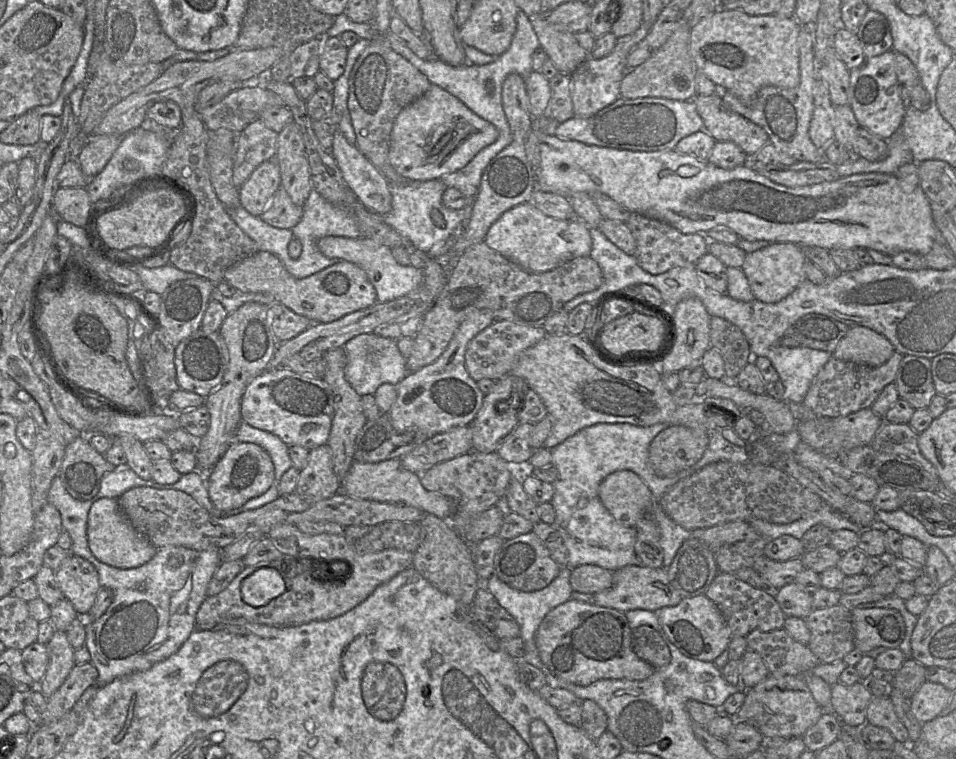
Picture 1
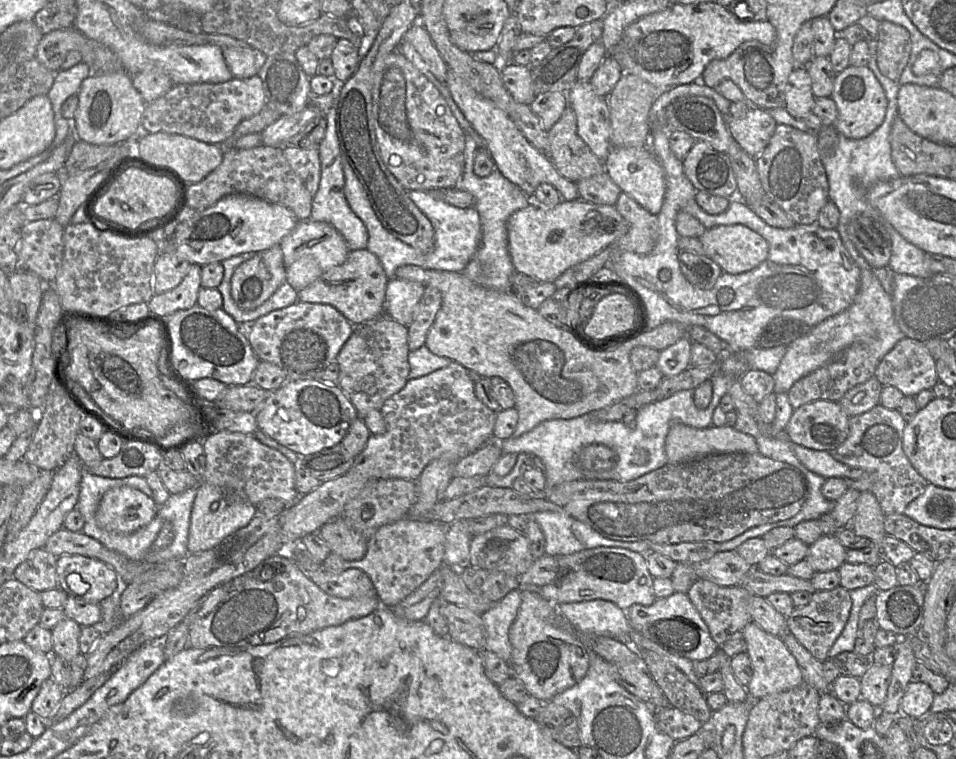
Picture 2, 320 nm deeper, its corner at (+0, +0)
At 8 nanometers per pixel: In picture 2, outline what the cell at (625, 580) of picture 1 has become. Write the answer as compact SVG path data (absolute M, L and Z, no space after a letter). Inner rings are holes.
M597 547L558 556L557 561L559 569L555 581L539 589L539 594L553 604L602 599L626 611L632 605L649 606L656 600L654 578L648 570L645 555L641 553L625 548Z

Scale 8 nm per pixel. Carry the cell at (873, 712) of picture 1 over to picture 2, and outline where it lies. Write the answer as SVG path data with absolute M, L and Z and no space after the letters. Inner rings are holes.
M872 663L859 679L861 698L872 706L881 706L891 681L892 666Z

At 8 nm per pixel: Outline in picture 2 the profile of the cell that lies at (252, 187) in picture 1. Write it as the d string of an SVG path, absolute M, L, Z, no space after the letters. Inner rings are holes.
M308 105L301 112L280 116L274 123L261 133L261 144L270 147L283 147L298 134L305 126L322 114L319 110Z

